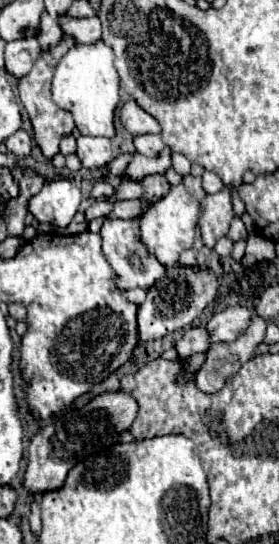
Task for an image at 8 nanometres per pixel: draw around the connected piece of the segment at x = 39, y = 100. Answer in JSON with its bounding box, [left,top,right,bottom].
[18,35,76,159]

